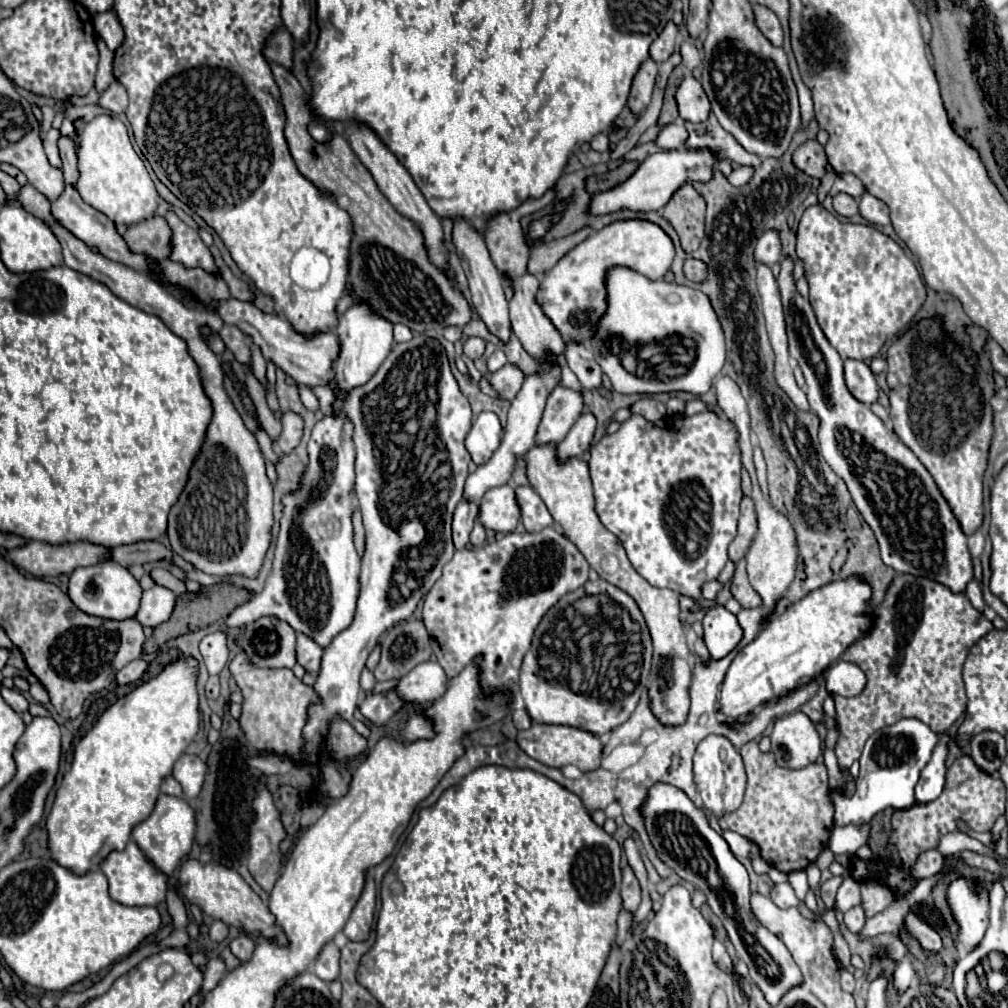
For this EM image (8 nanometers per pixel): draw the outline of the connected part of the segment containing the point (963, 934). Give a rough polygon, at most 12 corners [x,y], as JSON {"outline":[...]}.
{"outline":[[969,879],[949,885],[957,939],[967,951],[987,929],[987,891]]}

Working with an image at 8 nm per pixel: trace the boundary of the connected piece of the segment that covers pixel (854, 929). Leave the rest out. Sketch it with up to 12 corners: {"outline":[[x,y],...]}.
{"outline":[[861,907],[845,913],[845,925],[851,933],[859,933],[865,923]]}

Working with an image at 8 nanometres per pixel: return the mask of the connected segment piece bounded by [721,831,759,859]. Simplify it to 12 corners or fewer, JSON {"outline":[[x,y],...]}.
{"outline":[[723,831],[723,839],[739,859],[755,859],[759,849],[753,841]]}

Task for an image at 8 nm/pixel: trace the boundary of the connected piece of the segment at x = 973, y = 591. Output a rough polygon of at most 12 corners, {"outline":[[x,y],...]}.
{"outline":[[977,581],[969,583],[965,595],[977,611],[983,611],[983,597]]}

